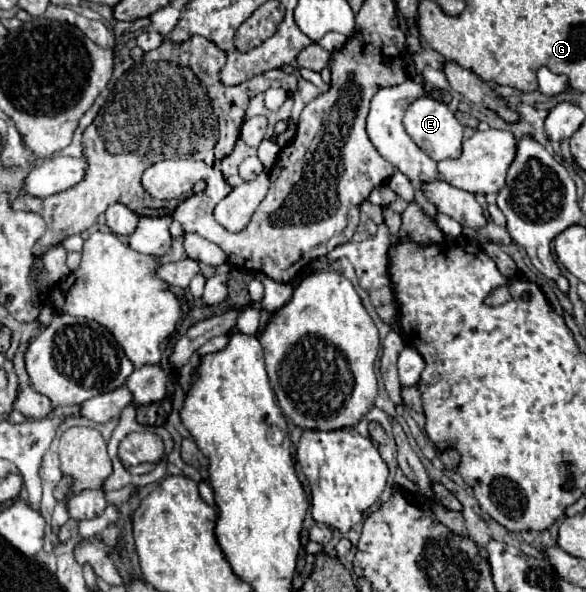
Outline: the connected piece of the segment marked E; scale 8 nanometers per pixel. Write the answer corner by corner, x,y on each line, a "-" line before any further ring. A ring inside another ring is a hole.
423,96
423,98
415,100
415,102
409,106
403,124
405,124
405,130
407,130
407,134
411,136
411,140
413,140
429,158
433,158
435,162
461,156
463,126
459,124
459,120
453,116
453,112
451,112
445,104
435,102
435,100
429,98
429,96

